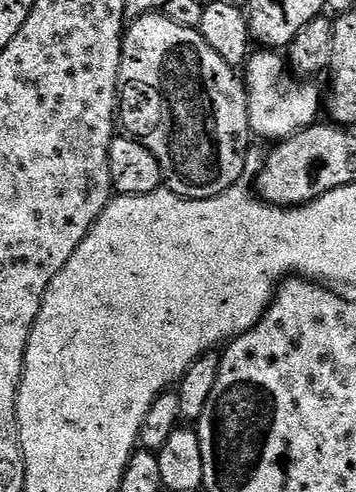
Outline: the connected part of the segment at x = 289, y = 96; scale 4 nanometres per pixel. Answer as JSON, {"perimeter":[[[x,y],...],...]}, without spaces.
{"perimeter":[[[256,51],[245,65],[246,72],[245,87],[249,106],[249,122],[252,133],[258,139],[260,136],[263,140],[271,140],[270,142],[287,140],[293,134],[311,127],[320,119],[321,96],[319,100],[318,86],[315,82],[300,82],[295,78],[290,81],[287,78],[289,72],[285,67],[284,57],[278,51]]]}

